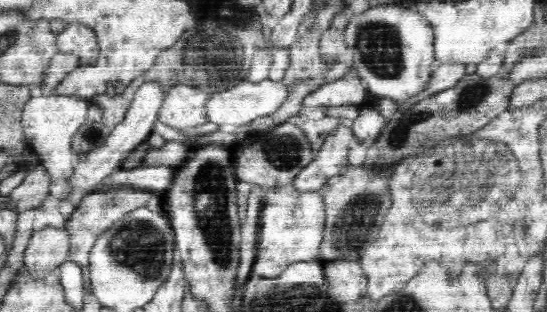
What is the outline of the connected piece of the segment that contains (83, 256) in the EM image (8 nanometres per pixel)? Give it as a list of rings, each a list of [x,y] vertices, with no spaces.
[[[109,189],[109,191],[93,191],[81,200],[76,210],[67,220],[66,228],[70,233],[70,248],[68,259],[76,263],[83,270],[83,281],[85,283],[84,291],[92,291],[90,275],[89,275],[89,253],[93,247],[93,243],[97,241],[97,235],[101,235],[101,231],[111,227],[115,221],[123,219],[129,211],[143,207],[147,203],[147,199],[151,199],[151,193],[147,191],[139,191],[139,189]]]

